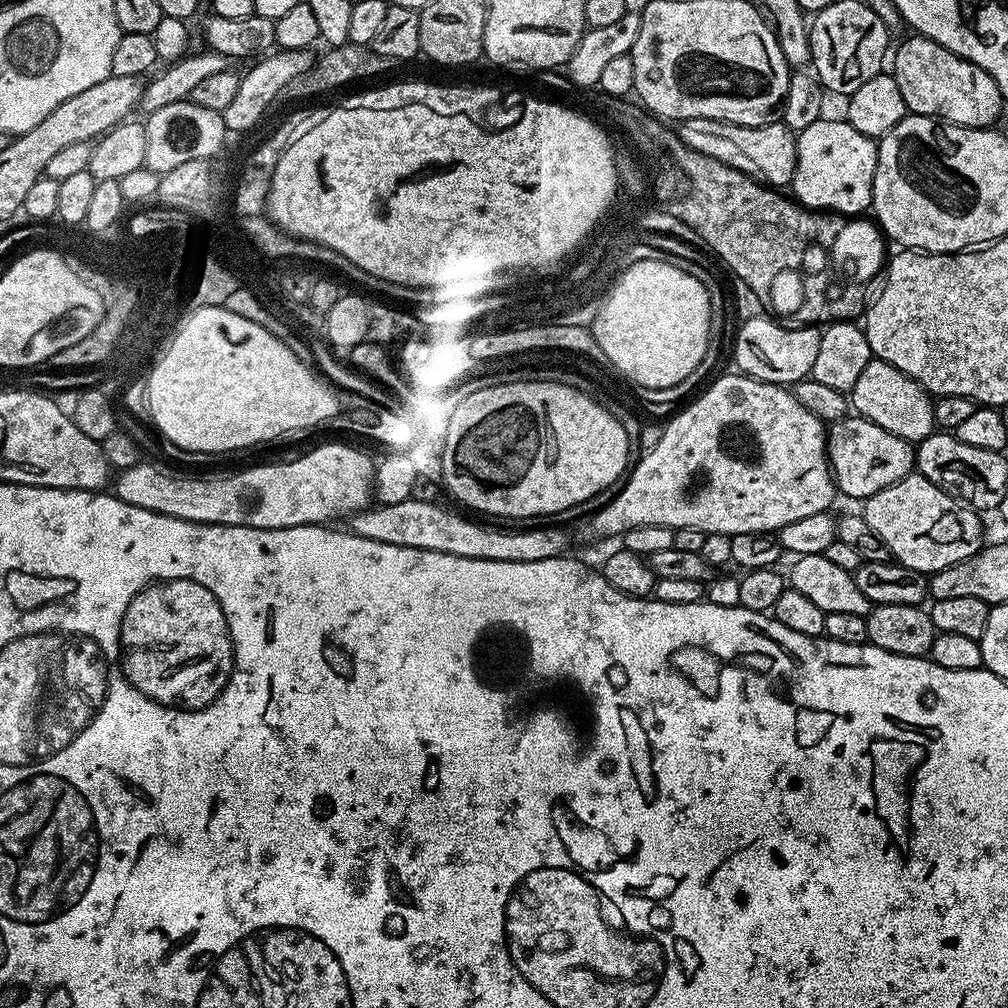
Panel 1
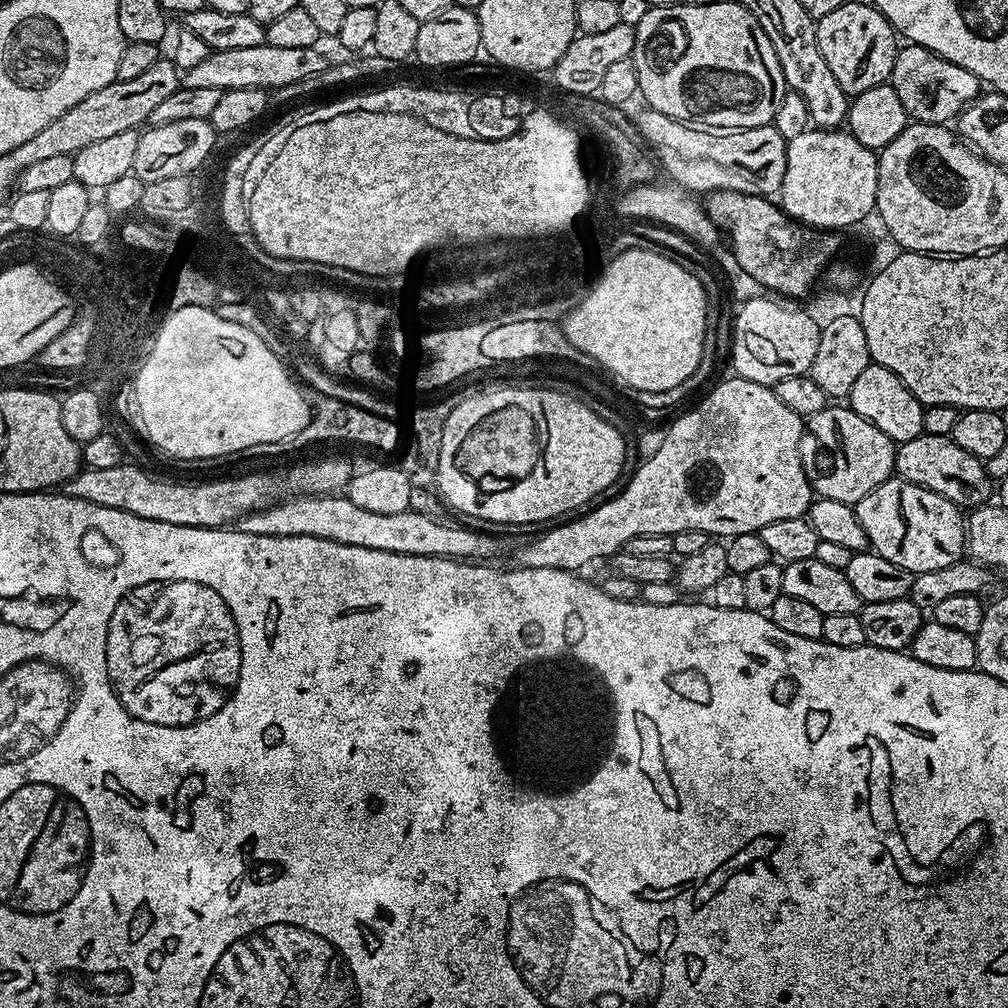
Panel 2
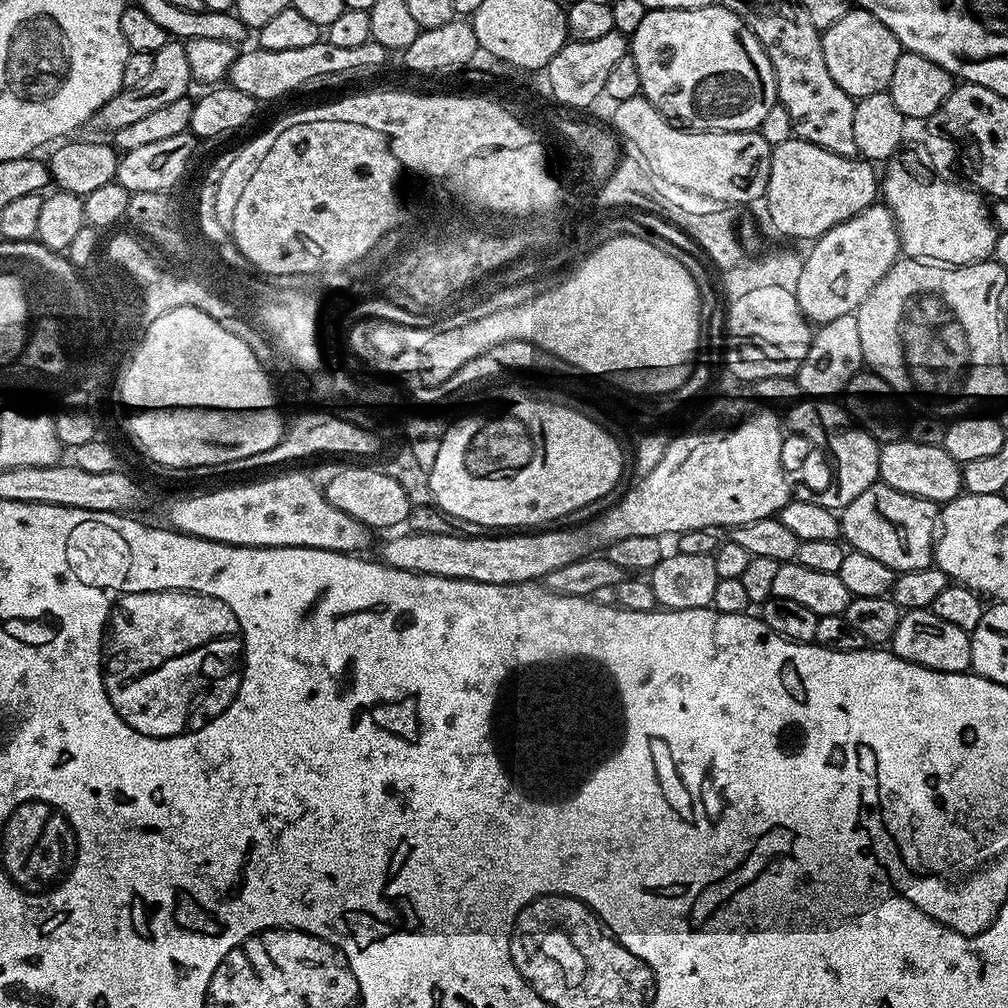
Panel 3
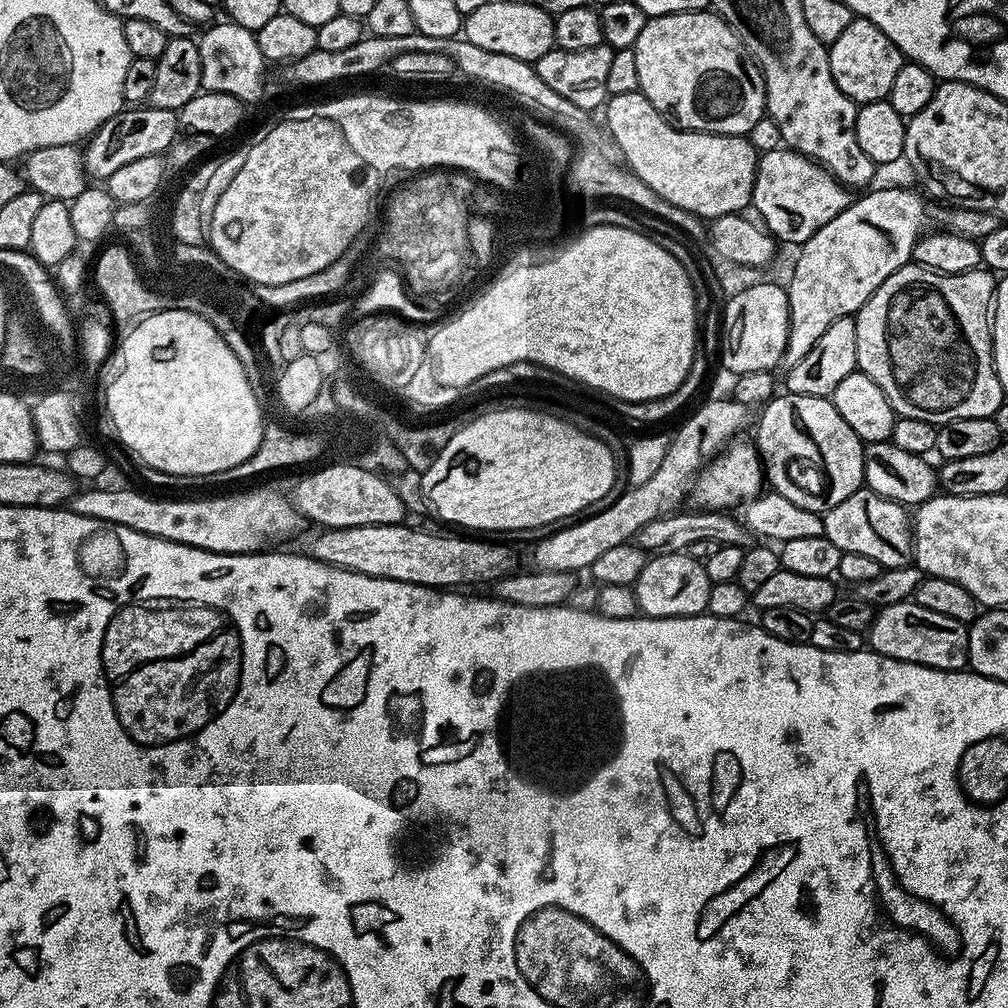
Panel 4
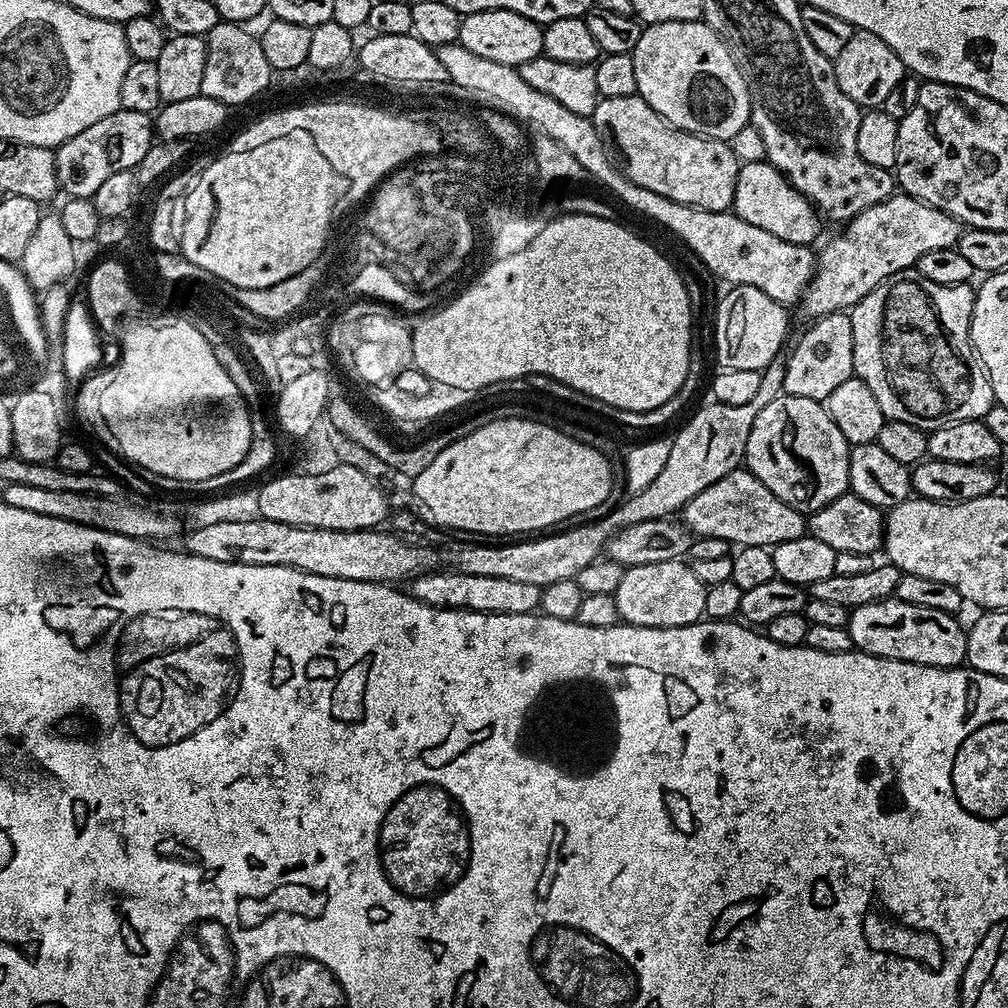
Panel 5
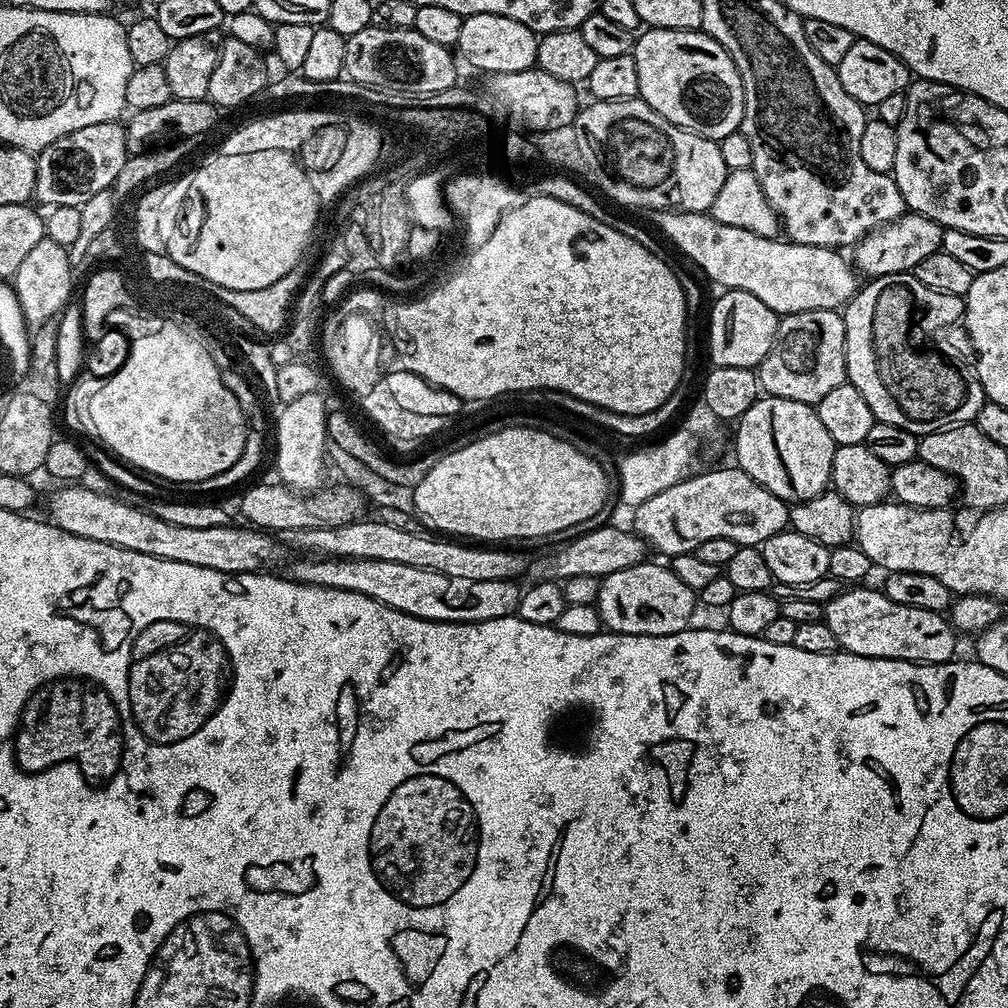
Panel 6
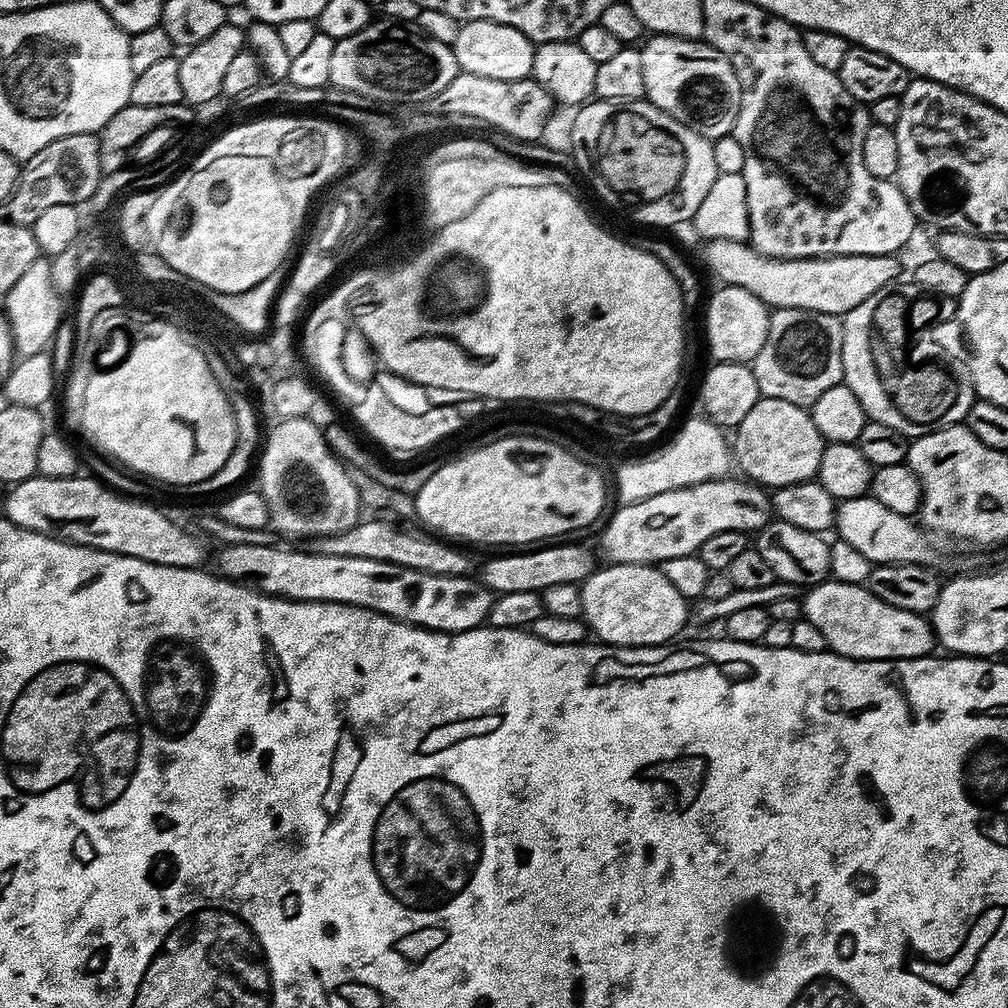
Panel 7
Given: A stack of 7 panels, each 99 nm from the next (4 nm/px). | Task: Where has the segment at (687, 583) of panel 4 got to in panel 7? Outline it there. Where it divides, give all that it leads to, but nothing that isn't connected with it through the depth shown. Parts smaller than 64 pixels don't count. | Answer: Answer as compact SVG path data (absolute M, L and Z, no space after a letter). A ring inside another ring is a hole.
M605 563L603 566L597 567L595 572L592 572L580 584L580 593L582 594L582 617L585 624L588 625L588 631L599 643L612 644L615 648L654 648L664 646L667 640L675 641L680 631L684 628L684 623L689 623L690 620L690 604L685 600L682 594L678 594L678 589L666 579L663 567L655 564L610 564Z

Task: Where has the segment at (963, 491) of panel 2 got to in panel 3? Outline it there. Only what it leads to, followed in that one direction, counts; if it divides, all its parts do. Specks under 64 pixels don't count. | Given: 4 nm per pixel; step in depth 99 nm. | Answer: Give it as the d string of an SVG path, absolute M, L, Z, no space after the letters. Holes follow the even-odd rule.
M897 438L881 443L878 470L880 471L879 483L890 486L902 494L932 500L937 506L949 504L954 497L961 495L964 487L962 465L954 458L950 458L950 454L946 454L946 450L941 445L914 442L910 438Z

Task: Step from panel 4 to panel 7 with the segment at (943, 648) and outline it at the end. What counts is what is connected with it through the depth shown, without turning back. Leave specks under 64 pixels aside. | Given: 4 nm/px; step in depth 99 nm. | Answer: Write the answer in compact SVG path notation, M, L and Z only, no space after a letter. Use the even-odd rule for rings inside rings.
M831 578L821 584L813 584L802 596L802 616L822 633L829 649L839 656L848 656L851 660L909 660L933 655L937 647L936 636L932 633L932 622L927 615L898 610L898 606L890 606L890 602L882 602L865 585L838 582Z

